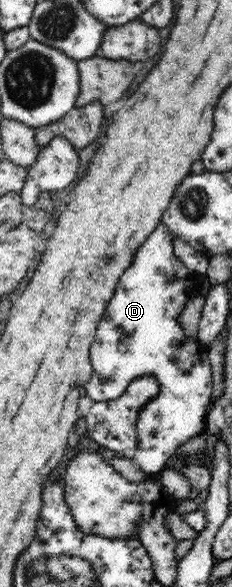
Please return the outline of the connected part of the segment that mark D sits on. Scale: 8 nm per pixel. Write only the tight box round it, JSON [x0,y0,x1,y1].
[85,224,213,474]

